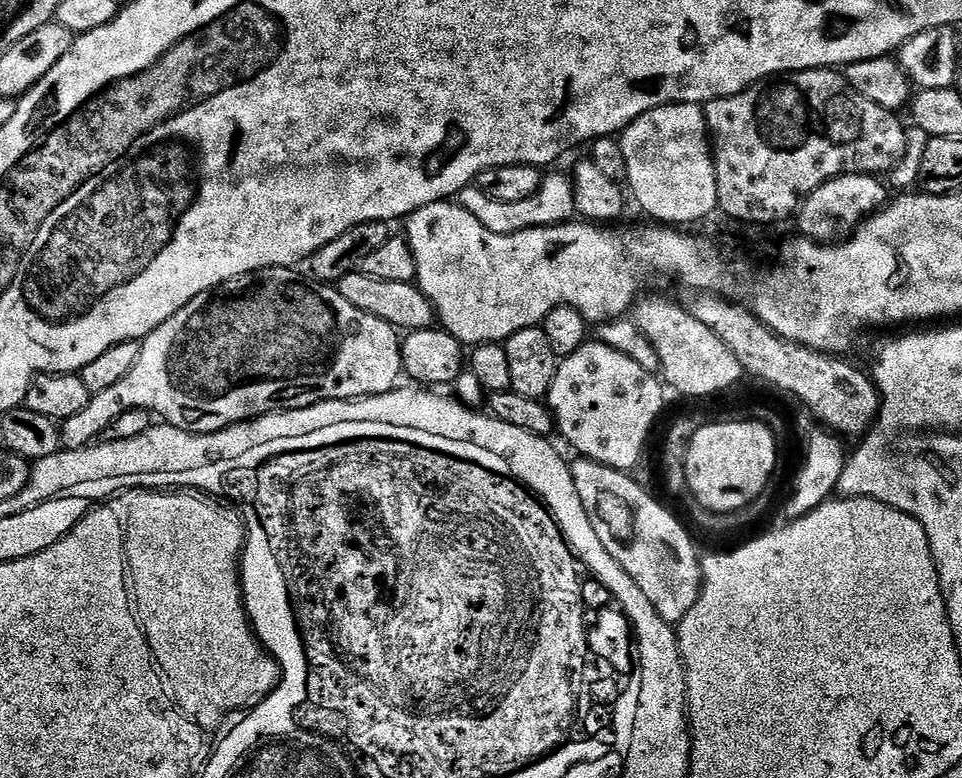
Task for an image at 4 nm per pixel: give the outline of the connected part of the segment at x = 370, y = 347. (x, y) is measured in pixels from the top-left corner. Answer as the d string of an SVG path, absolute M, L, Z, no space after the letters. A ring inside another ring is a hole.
M291 267L264 268L219 284L211 292L198 294L198 298L182 306L182 310L144 337L140 366L133 368L122 382L110 386L110 390L95 393L82 411L63 421L61 445L68 450L83 448L122 413L144 408L157 412L165 425L203 434L220 432L234 424L255 420L257 416L305 408L319 400L359 400L393 391L394 385L388 376L396 381L402 376L402 340L397 329L382 318L360 310L354 302L346 302L339 287L299 280L292 272L295 271ZM208 328L214 328L212 334L202 338Z

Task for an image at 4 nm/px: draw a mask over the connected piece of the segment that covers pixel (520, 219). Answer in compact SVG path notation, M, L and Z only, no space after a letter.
M545 175L540 188L530 198L522 198L522 202L498 202L490 198L480 188L469 186L458 193L458 203L465 208L482 226L486 226L499 236L509 236L527 228L545 228L548 224L562 224L573 219L576 212L576 193L571 179L564 176Z

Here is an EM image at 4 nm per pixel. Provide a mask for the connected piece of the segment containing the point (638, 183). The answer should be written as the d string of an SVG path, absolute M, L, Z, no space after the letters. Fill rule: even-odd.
M664 104L661 108L642 114L629 124L623 129L619 140L620 148L624 151L624 164L628 167L628 184L632 187L637 202L656 219L653 221L663 222L668 226L688 226L684 224L704 220L712 211L717 211L716 161L701 105Z

